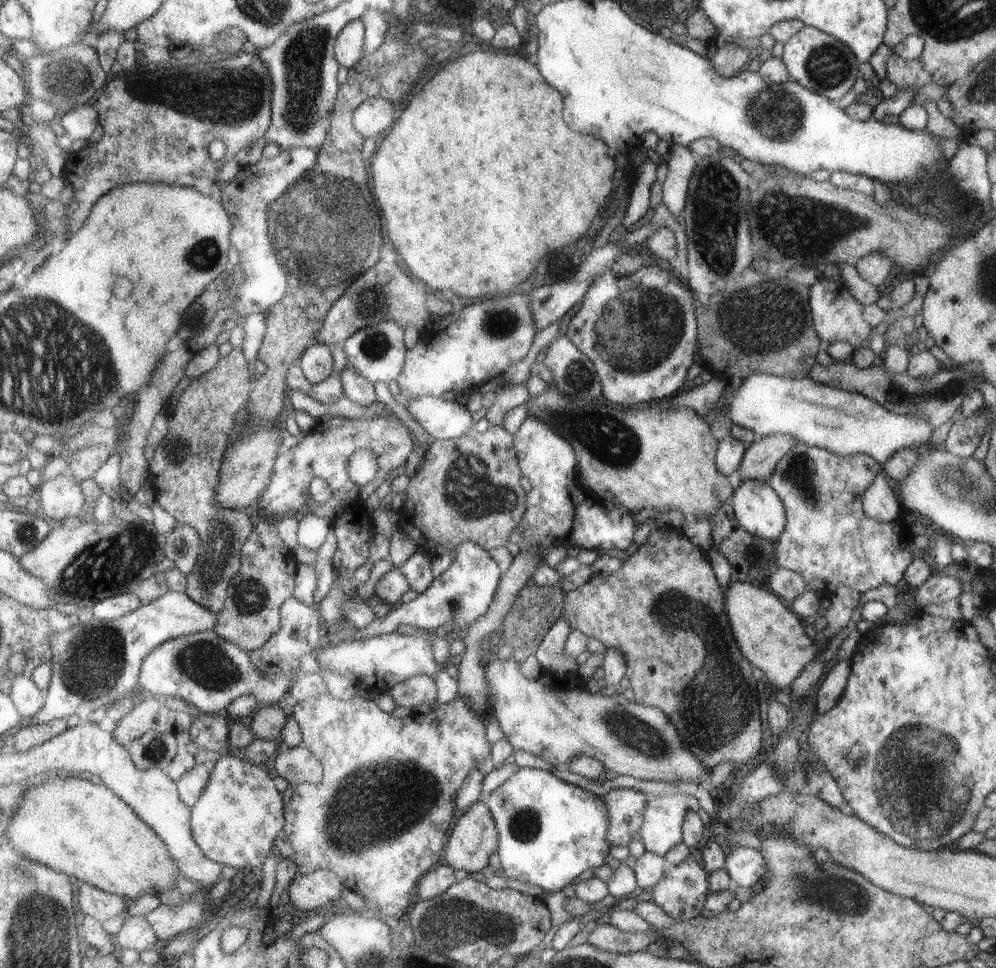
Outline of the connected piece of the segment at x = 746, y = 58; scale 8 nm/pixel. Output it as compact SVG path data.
M735 41L730 43L723 43L723 46L717 47L717 50L709 64L711 68L723 77L732 77L741 69L745 69L751 58L756 54L755 51L742 49L735 46Z

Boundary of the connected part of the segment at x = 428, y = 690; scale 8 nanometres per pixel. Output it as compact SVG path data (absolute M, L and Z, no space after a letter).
M417 675L405 682L397 684L390 689L398 706L404 706L417 710L425 704L437 702L439 690L434 677L429 675Z

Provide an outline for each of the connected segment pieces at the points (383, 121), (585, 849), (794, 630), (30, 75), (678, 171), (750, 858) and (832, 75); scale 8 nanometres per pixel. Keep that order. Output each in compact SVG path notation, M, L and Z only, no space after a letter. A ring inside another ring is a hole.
M371 97L354 112L354 127L367 138L377 138L396 121L396 104L385 97Z
M518 767L509 778L499 782L485 804L498 827L495 856L499 859L499 870L505 878L537 886L545 892L557 892L587 868L605 866L609 852L605 840L607 810L597 795L560 780L546 770Z
M731 581L723 590L723 610L743 658L753 668L759 668L765 680L777 690L786 688L787 691L789 684L819 651L812 638L805 635L801 619L764 586L755 588L749 583Z
M75 44L61 48L53 54L39 54L24 63L25 76L28 86L29 101L45 100L59 108L59 116L67 114L77 106L87 105L92 102L102 91L112 77L99 64L97 52L91 46Z
M670 145L668 150L671 156L665 164L667 173L662 182L661 204L673 218L677 218L683 208L685 188L689 186L695 160L693 155L689 154L688 146Z
M730 846L722 867L727 872L727 876L737 886L743 888L753 887L767 874L767 866L761 853L744 846Z
M803 25L799 32L792 34L782 45L780 59L787 69L790 80L804 86L807 90L812 90L836 102L855 82L858 62L843 41L835 40L816 28Z

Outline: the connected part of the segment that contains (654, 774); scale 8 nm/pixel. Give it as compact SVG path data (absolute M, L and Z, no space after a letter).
M511 656L505 659L496 657L483 668L486 692L491 698L491 704L486 704L487 713L495 716L504 739L509 742L514 752L521 750L531 756L538 756L553 768L565 764L574 757L585 755L595 757L595 760L603 764L606 770L613 770L615 774L623 774L631 778L655 782L699 780L701 784L708 784L711 769L705 768L693 754L683 748L681 738L677 736L675 728L671 726L665 714L659 712L657 708L627 701L622 693L611 696L603 696L599 692L591 693L586 684L573 673L564 676L542 670L536 679L527 678L521 672L520 665Z

